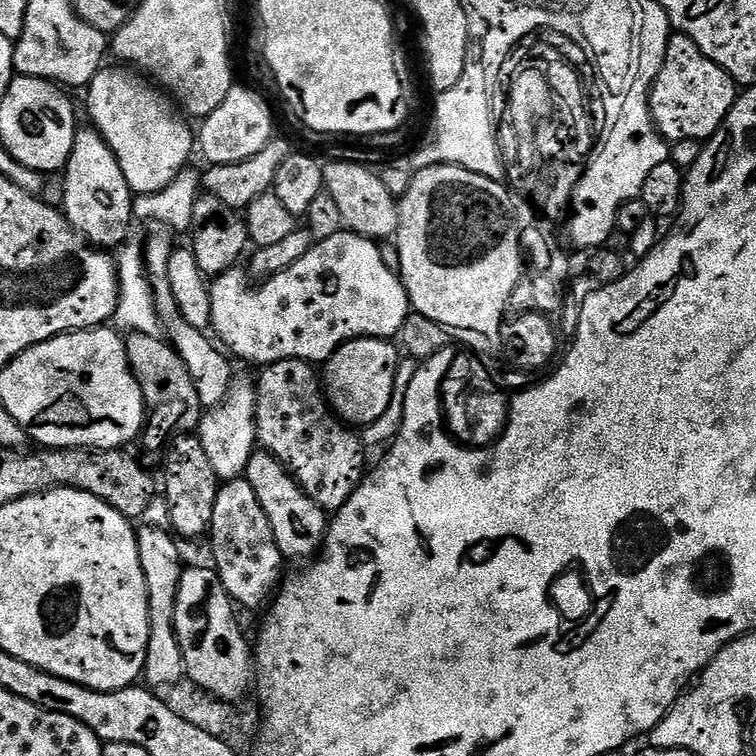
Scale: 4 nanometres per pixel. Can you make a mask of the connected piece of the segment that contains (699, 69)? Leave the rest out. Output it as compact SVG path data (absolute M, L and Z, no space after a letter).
M672 34L668 38L668 49L664 55L664 61L662 62L662 70L658 70L658 78L652 84L652 92L648 95L648 108L652 111L652 120L656 124L656 129L660 132L660 135L669 142L675 142L677 140L699 140L706 142L710 137L716 133L722 126L722 122L726 118L726 114L734 106L736 97L738 95L738 85L735 80L732 79L725 68L718 66L714 61L710 59L706 54L702 54L702 50L690 37L683 34Z

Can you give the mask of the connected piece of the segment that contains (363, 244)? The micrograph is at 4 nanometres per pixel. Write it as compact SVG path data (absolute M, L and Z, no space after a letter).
M341 230L313 243L306 258L298 258L294 266L263 281L259 287L253 286L249 277L240 273L239 267L231 268L229 272L215 277L210 284L211 331L216 332L215 339L221 345L224 343L223 347L237 361L240 359L248 364L267 366L283 360L327 362L348 340L395 337L410 315L408 291L393 265L391 268L384 261L376 244L379 243L375 239L360 236L351 230Z

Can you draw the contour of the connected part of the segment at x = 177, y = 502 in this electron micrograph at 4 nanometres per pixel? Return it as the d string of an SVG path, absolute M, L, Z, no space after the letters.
M181 434L167 445L168 457L164 460L164 484L162 480L162 497L168 503L169 522L171 531L177 537L192 540L195 536L200 536L209 531L214 518L214 502L216 501L216 489L218 481L214 474L214 468L210 466L210 460L206 458L206 452L202 450L202 442L199 435Z

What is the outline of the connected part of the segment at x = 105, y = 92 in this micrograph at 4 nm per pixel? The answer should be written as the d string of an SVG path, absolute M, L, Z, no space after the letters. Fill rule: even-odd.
M124 66L116 67L120 68L101 68L88 84L91 123L118 158L118 166L122 166L122 174L133 193L161 192L191 161L188 159L192 148L194 152L193 129L191 132L172 113L173 105L143 75Z

